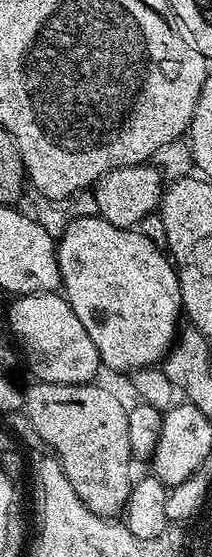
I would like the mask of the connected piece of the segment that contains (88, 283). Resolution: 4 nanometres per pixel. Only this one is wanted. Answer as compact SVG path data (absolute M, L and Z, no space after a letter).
M99 215L69 221L58 239L56 254L63 296L97 347L101 366L125 375L148 366L159 366L168 356L182 321L179 275L169 254L139 228L114 227L114 223Z

